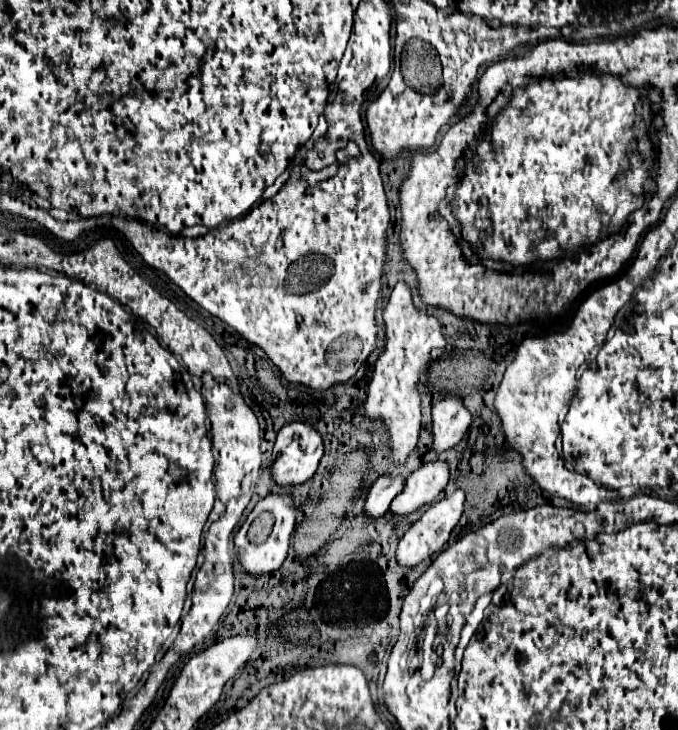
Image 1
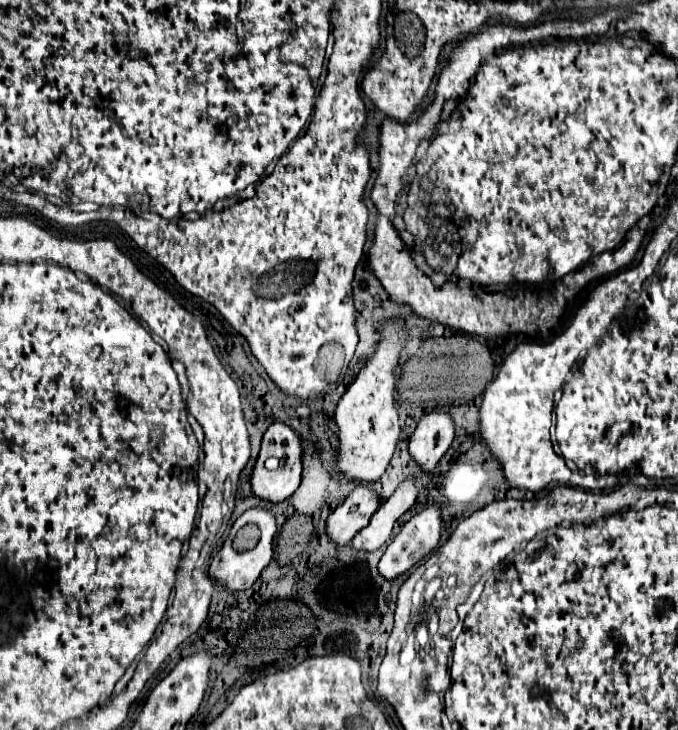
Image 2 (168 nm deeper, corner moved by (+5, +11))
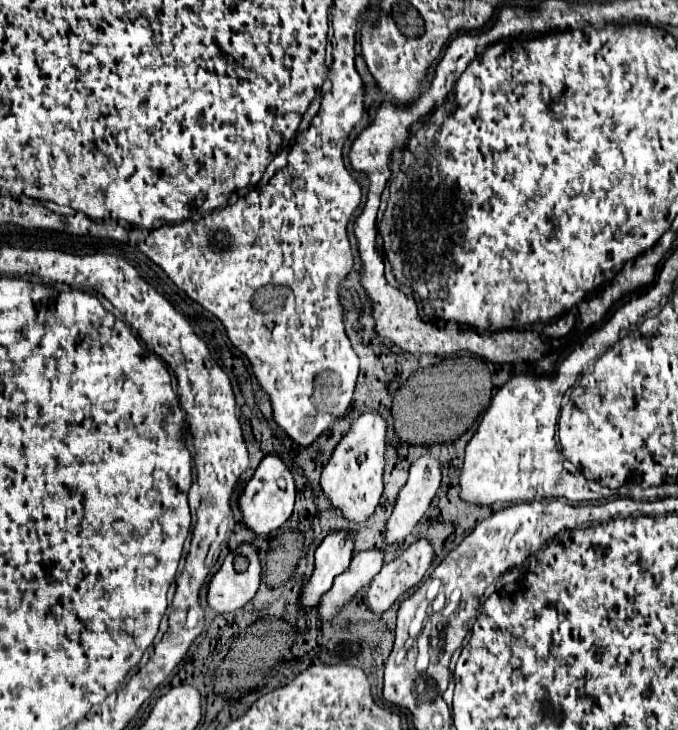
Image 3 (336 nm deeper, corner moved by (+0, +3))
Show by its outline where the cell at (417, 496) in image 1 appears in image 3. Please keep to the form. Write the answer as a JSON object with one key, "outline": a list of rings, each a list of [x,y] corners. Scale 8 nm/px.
{"outline":[[[374,548],[368,552],[358,552],[352,558],[346,572],[342,572],[334,580],[334,586],[322,596],[322,602],[318,606],[318,616],[324,622],[334,620],[340,614],[340,610],[358,594],[358,590],[368,586],[372,582],[372,578],[380,572],[382,558],[384,558],[384,554],[380,548]]]}

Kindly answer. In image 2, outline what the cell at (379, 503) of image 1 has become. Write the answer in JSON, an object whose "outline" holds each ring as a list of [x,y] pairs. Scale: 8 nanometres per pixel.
{"outline":[[[357,484],[355,490],[347,496],[347,500],[335,508],[335,512],[327,518],[327,534],[337,544],[349,544],[357,532],[361,532],[371,516],[377,512],[381,498],[371,488]]]}

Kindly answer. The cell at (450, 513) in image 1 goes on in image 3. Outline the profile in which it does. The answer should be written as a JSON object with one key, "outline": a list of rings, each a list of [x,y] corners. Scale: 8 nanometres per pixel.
{"outline":[[[418,540],[410,548],[406,548],[400,558],[384,564],[380,574],[368,586],[368,606],[374,614],[386,612],[402,594],[406,594],[412,586],[416,586],[430,562],[434,558],[434,548],[428,540]]]}

